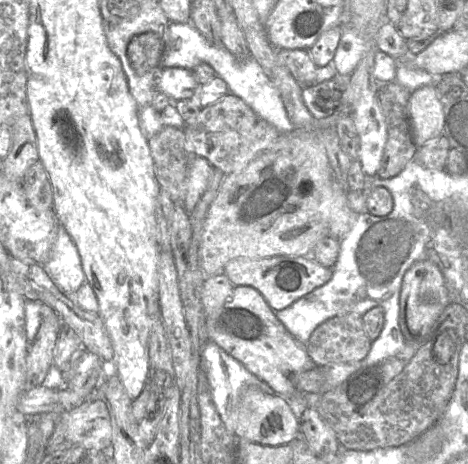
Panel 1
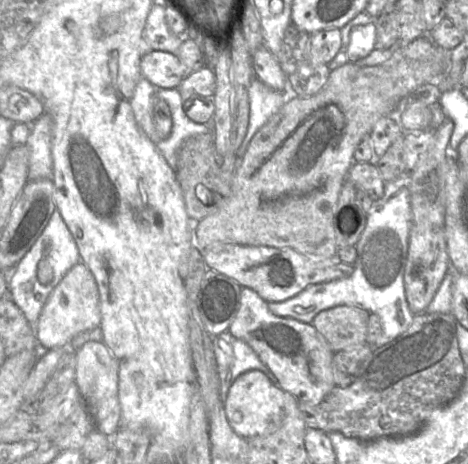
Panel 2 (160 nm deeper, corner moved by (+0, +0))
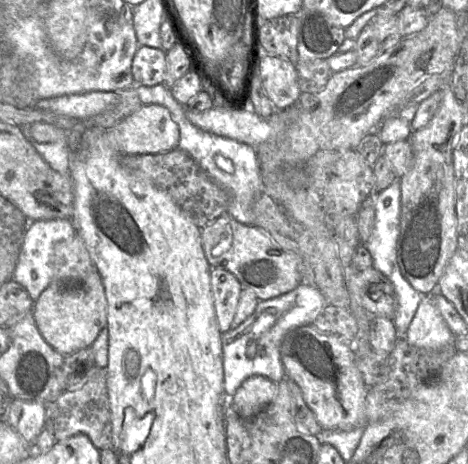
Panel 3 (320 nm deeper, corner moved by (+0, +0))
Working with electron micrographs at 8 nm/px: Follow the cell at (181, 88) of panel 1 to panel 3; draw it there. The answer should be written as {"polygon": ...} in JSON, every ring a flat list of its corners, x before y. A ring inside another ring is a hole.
{"polygon":[[139,46,131,68,135,85,155,86,164,83,166,54,163,49]]}

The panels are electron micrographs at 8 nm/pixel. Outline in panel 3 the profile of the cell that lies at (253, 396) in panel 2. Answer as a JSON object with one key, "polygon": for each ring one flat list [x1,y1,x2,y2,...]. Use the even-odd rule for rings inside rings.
{"polygon":[[254,375,243,381,228,403,243,418,250,418,264,410,275,398,277,386,264,376]]}

